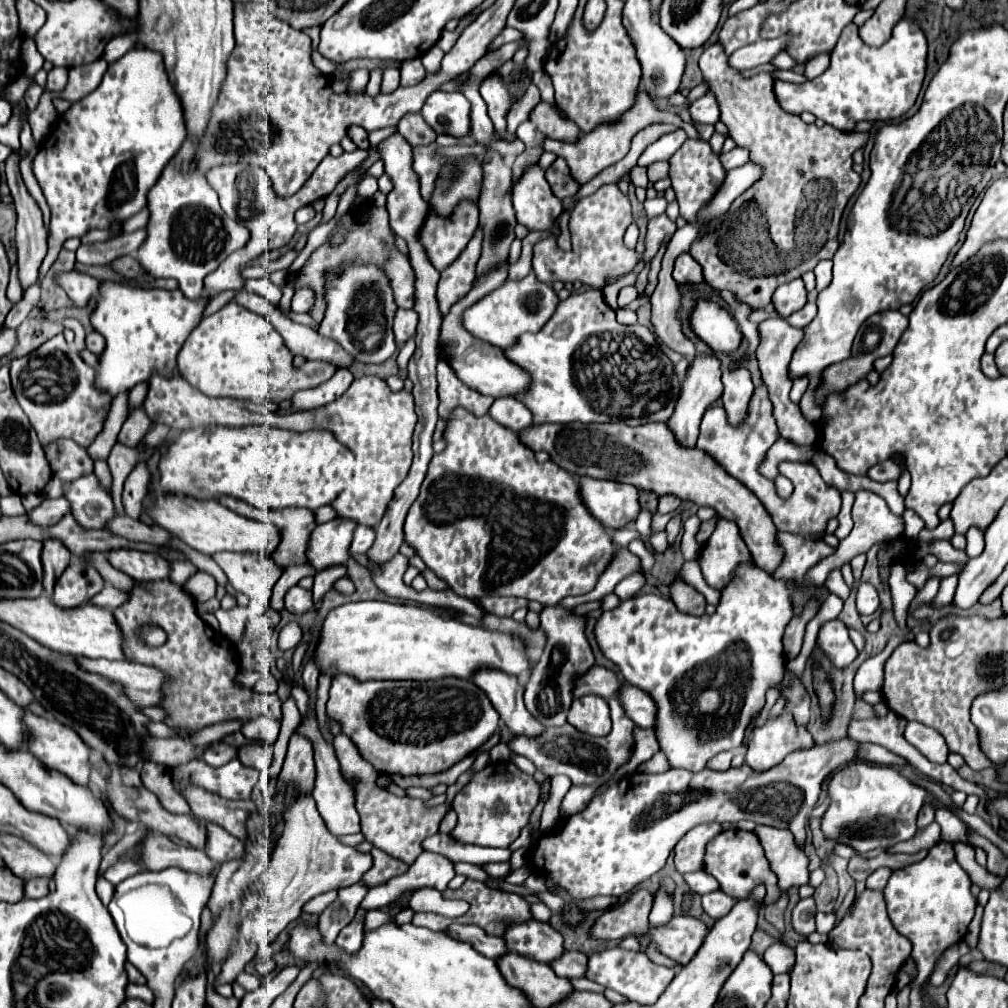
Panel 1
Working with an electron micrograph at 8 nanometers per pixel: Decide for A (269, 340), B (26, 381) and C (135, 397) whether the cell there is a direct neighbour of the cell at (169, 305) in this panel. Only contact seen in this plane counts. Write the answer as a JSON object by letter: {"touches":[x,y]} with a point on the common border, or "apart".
{"A":{"touches":[184,343]},"B":{"touches":[95,386]},"C":{"touches":[136,385]}}

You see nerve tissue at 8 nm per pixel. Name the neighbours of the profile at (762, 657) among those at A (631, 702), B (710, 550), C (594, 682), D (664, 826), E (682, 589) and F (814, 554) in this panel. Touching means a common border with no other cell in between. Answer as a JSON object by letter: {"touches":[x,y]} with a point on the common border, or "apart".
{"A":{"touches":[650,696]},"B":{"touches":[733,574]},"C":{"touches":[621,677]},"D":{"touches":[689,768]},"E":{"touches":[684,612]},"F":{"touches":[785,579]}}

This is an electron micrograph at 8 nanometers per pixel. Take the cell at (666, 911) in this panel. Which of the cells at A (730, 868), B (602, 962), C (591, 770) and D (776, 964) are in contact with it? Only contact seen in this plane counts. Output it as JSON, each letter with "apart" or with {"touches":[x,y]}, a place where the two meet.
{"A":"apart","B":"apart","C":"apart","D":"apart"}

